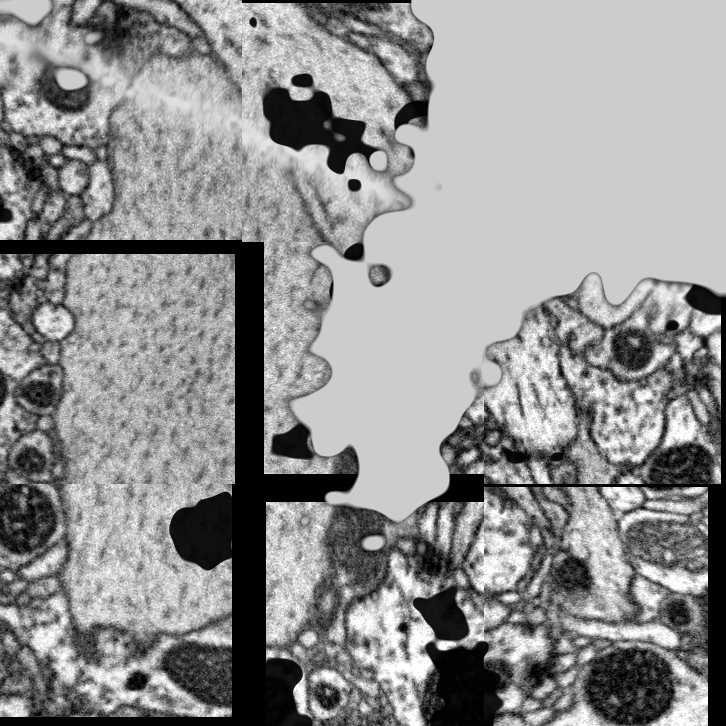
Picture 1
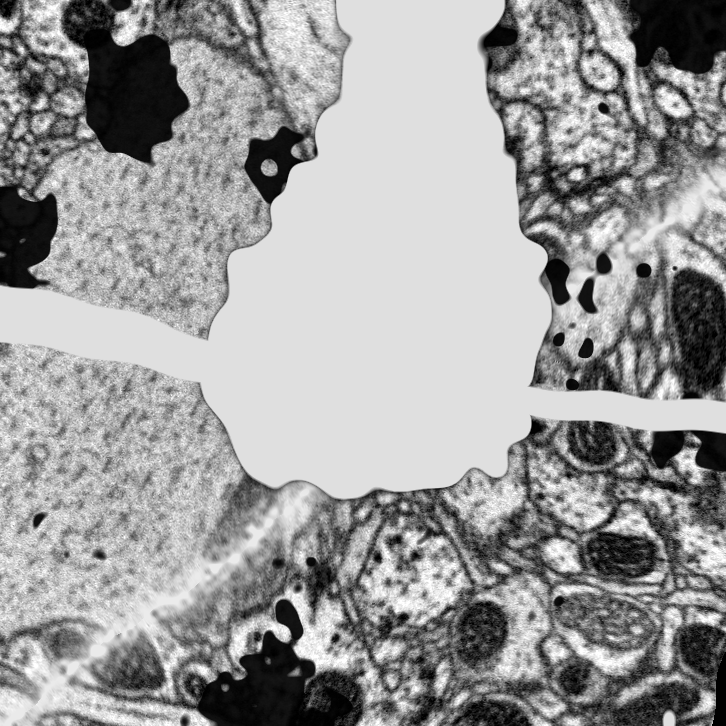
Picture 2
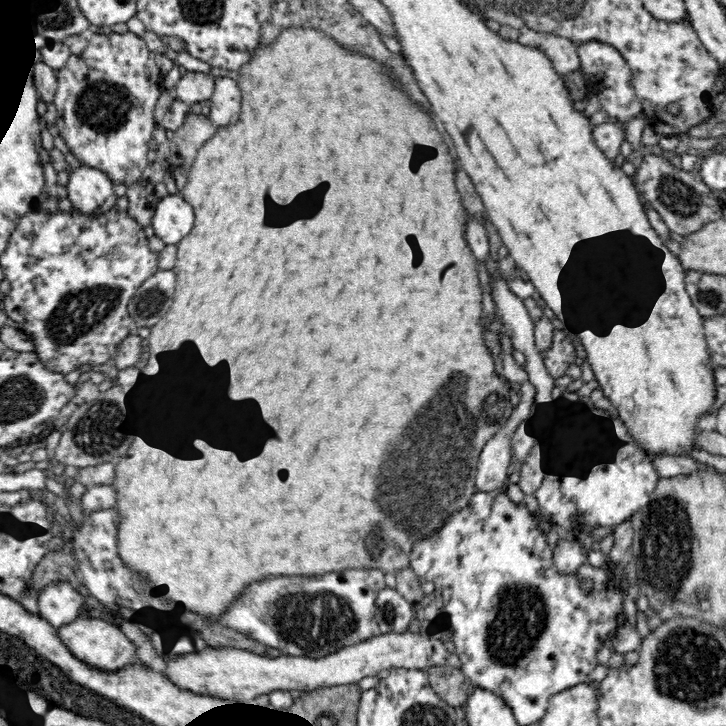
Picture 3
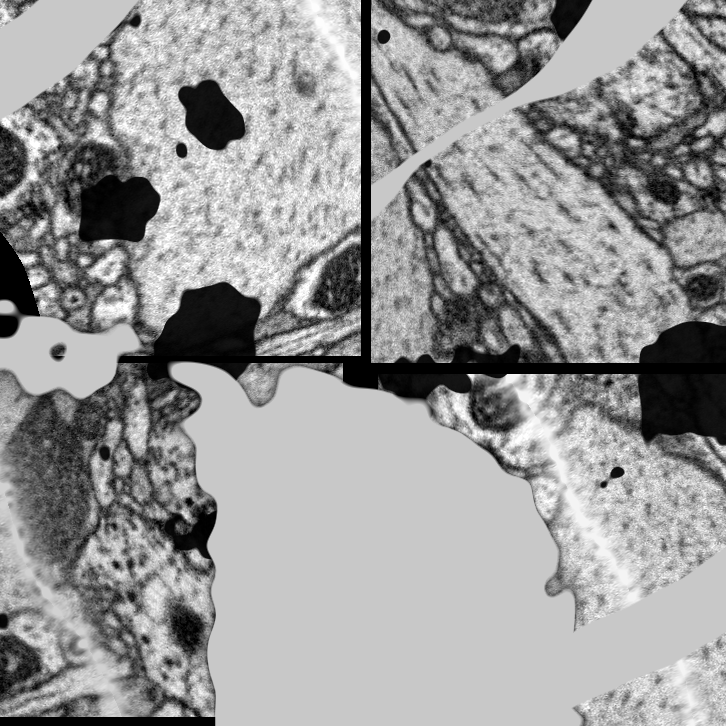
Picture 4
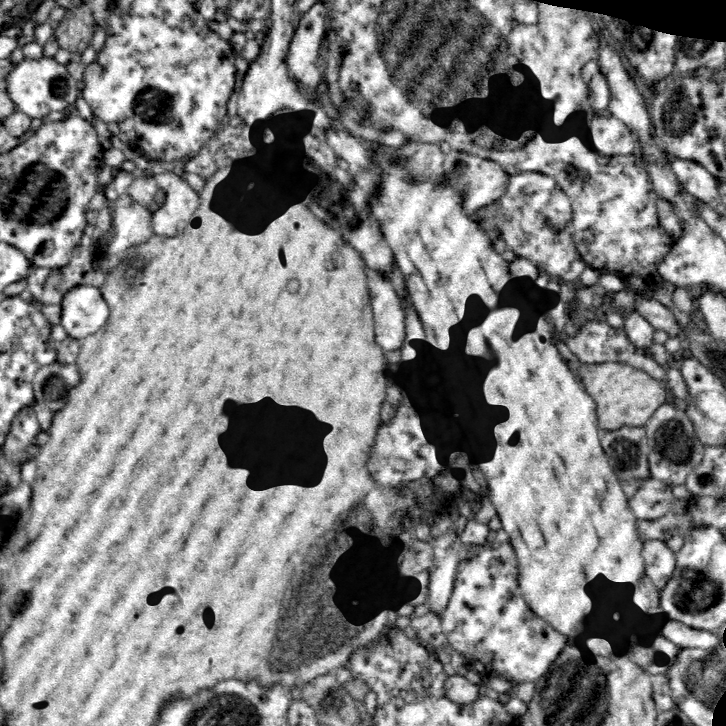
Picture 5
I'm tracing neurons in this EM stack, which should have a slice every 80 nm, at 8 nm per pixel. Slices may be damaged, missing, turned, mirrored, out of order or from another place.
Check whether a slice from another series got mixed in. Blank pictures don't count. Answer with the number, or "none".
none

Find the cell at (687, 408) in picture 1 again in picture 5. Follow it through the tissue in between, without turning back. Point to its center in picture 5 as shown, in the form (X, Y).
(702, 593)

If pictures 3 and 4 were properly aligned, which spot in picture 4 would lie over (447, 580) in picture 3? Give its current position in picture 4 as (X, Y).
(101, 588)

